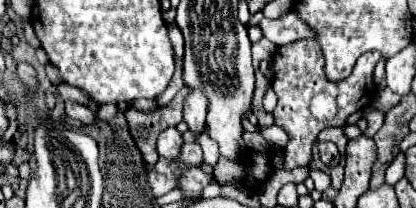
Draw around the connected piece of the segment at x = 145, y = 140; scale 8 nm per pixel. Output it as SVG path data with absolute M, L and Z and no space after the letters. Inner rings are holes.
M182 87L176 93L176 97L172 99L172 103L168 103L164 107L156 107L152 113L142 113L136 109L124 111L130 135L142 153L146 171L152 171L154 163L158 161L156 139L158 139L160 131L164 131L170 125L178 125L182 121L182 101L184 101L186 93L188 93L188 89Z

